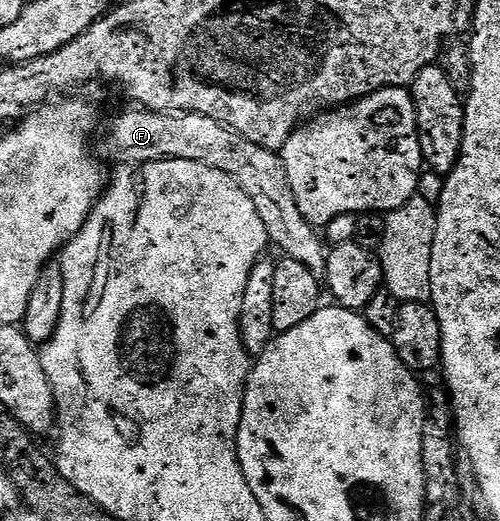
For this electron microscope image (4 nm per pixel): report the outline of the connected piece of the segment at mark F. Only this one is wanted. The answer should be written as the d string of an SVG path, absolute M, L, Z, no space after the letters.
M133 110L137 112L121 112L103 131L96 137L95 140L95 155L98 160L117 164L113 166L140 166L147 162L159 162L160 160L186 160L187 162L203 162L203 166L211 166L211 170L219 170L223 174L227 174L227 178L231 178L239 186L239 190L243 190L243 194L247 194L247 198L251 198L251 206L255 206L255 210L259 213L259 219L263 222L263 226L267 230L267 238L270 245L275 249L278 248L282 253L280 254L284 259L294 260L299 262L311 272L311 274L318 278L325 275L325 257L327 255L326 249L321 249L323 245L322 237L319 235L318 229L307 222L307 218L303 218L303 214L299 214L299 206L295 202L295 194L291 194L291 182L287 182L287 170L283 166L280 155L271 150L267 150L263 146L255 146L255 142L247 142L247 138L243 138L235 130L231 130L227 126L223 126L219 122L215 122L215 118L207 118L203 114L187 114L182 112L178 115L172 116L166 112L146 112L144 110Z

